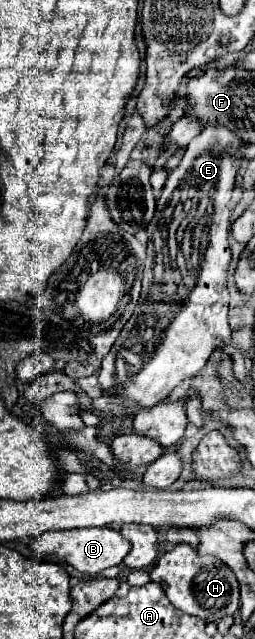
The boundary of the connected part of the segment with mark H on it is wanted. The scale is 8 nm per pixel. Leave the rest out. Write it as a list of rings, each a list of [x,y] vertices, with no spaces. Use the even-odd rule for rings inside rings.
[[[177,544],[165,552],[157,564],[151,568],[149,576],[153,582],[159,582],[173,606],[185,614],[203,618],[205,622],[219,622],[223,616],[233,616],[239,610],[239,584],[235,574],[215,560],[201,558],[189,544]]]

